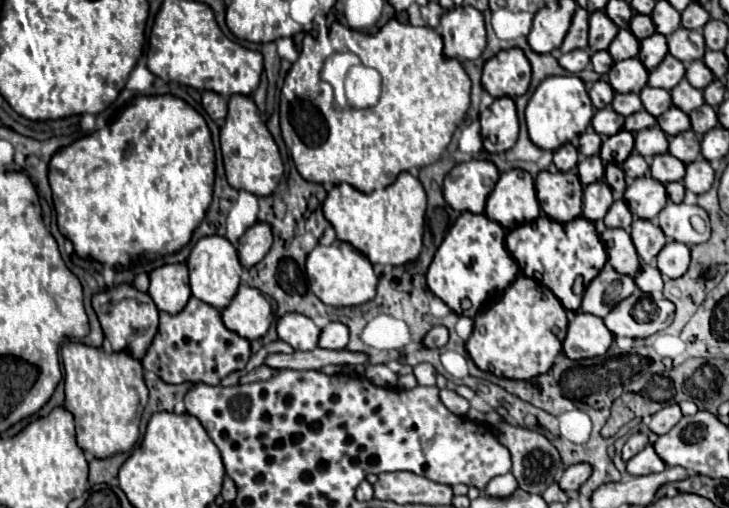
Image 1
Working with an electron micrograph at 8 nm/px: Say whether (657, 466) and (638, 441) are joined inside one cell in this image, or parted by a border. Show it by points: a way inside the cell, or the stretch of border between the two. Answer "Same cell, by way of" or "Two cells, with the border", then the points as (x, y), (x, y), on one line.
Two cells, with the border (626, 462), (632, 459), (632, 457), (635, 457), (638, 453), (640, 453), (640, 451), (646, 449), (646, 447), (648, 447), (649, 444)

